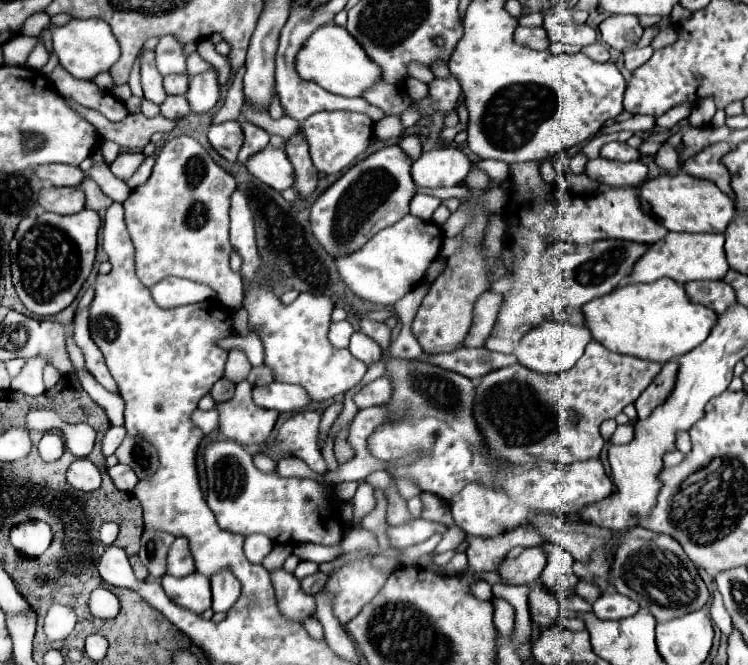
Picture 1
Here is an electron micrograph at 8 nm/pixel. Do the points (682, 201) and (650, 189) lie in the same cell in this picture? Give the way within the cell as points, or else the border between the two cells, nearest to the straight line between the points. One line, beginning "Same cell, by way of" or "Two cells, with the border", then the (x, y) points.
Same cell, by way of (669, 196)

